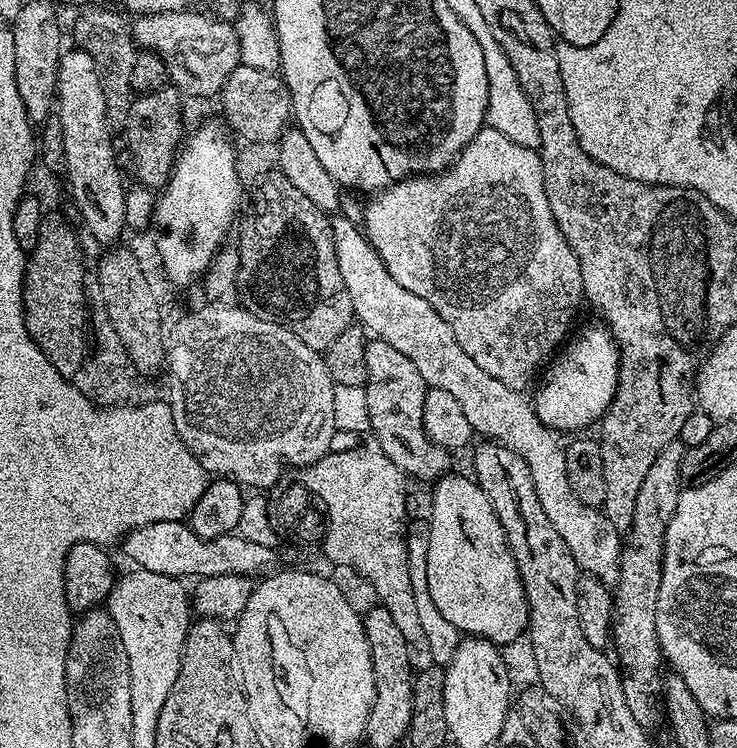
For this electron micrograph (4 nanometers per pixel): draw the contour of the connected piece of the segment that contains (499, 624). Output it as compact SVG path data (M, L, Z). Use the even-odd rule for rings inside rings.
M445 474L435 481L432 521L426 524L428 547L422 553L422 570L426 574L430 598L434 598L434 606L438 606L442 618L446 618L446 622L450 622L450 626L454 626L461 634L480 636L497 646L512 644L519 636L521 639L525 635L528 626L526 590L522 586L514 554L502 530L502 522L498 522L498 514L494 514L494 506L480 485L471 475L452 475Z

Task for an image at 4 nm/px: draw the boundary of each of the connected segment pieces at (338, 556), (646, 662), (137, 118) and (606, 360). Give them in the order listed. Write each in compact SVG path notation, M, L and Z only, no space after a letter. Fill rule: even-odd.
M372 438L365 444L336 451L329 450L322 458L307 465L302 476L302 483L326 509L326 531L322 541L324 556L330 563L345 564L362 579L369 580L380 599L377 600L379 607L390 610L409 649L427 649L426 634L418 619L418 602L414 602L414 568L408 565L410 519L404 472L382 454Z
M680 439L670 442L670 446L666 446L666 450L662 450L662 454L658 454L658 458L654 458L650 470L646 473L646 478L642 481L642 486L638 489L638 502L634 506L634 522L630 526L630 530L626 533L622 540L620 550L620 571L616 574L614 581L614 603L612 605L612 644L616 648L615 655L618 657L619 667L622 669L622 679L624 681L624 693L626 694L626 706L630 706L630 714L634 714L634 718L638 718L638 722L645 726L651 726L656 719L661 719L662 708L661 700L664 690L664 682L662 672L659 672L660 664L662 665L662 653L660 651L660 643L656 637L656 607L658 606L658 590L662 590L662 562L664 561L664 539L666 538L666 526L670 526L670 518L674 518L674 510L678 506L678 498L682 491L680 482L680 463L684 457L685 446Z
M165 86L137 95L130 106L128 121L124 123L123 131L128 132L128 152L132 155L132 164L136 167L135 179L144 184L147 188L159 190L168 181L168 176L172 173L172 164L176 160L177 151L182 143L182 132L180 136L180 100L182 93L180 89Z
M599 327L584 328L580 333L577 331L576 340L574 336L561 347L539 381L540 389L534 395L536 413L546 427L555 428L557 433L565 434L587 424L595 425L616 393L620 349L607 327Z

